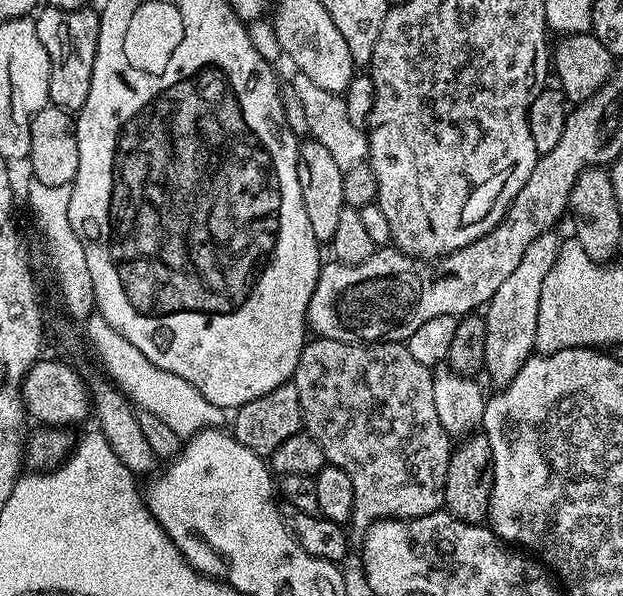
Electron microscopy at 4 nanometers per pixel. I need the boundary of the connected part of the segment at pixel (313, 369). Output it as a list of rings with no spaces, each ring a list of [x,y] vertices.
[[[313,337],[306,342],[303,353],[299,357],[299,365],[291,380],[296,391],[299,392],[301,422],[308,435],[315,441],[319,441],[326,460],[332,466],[343,469],[347,473],[347,477],[351,477],[351,485],[355,488],[355,505],[351,523],[352,526],[358,527],[358,532],[364,533],[371,524],[377,523],[381,519],[423,519],[440,512],[445,506],[445,482],[447,481],[447,465],[451,454],[451,436],[443,429],[443,425],[439,425],[439,413],[435,413],[434,378],[434,372],[430,368],[419,365],[419,361],[415,361],[415,357],[411,357],[408,346],[401,341],[344,343],[334,339]]]

